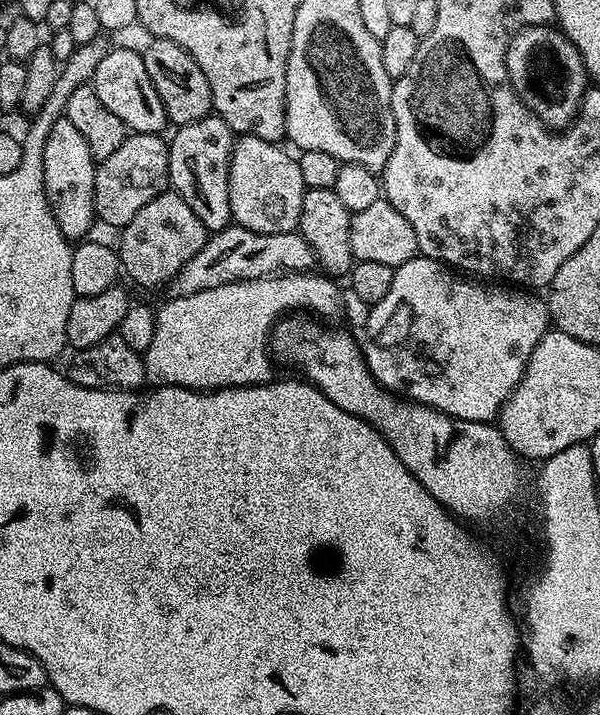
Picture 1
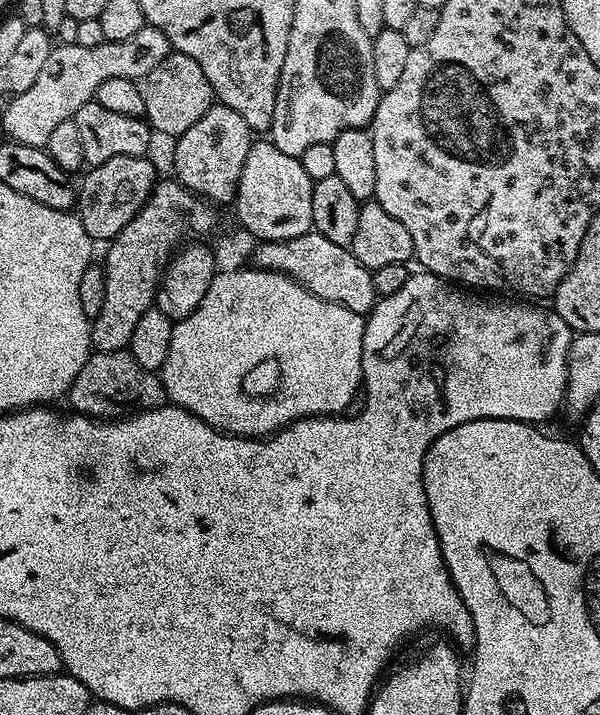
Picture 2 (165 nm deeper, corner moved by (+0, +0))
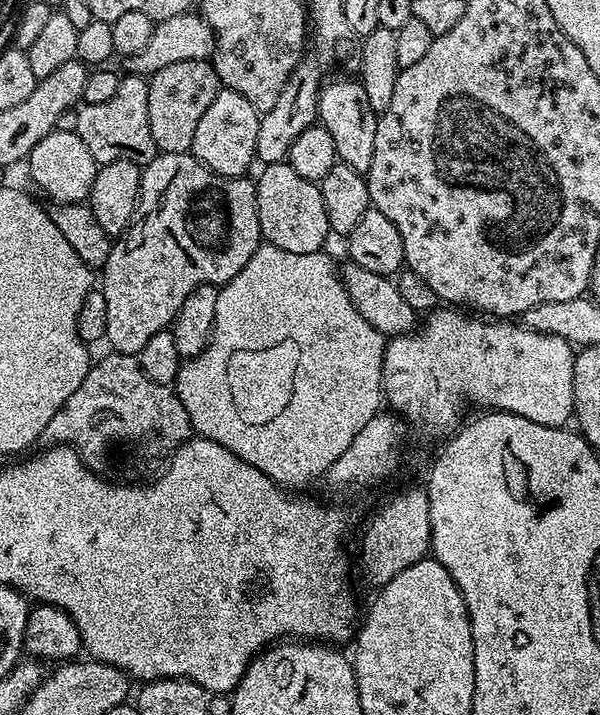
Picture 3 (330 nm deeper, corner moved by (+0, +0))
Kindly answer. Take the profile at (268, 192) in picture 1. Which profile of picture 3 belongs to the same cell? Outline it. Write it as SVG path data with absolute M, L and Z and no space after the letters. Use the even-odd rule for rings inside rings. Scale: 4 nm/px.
M266 164L259 169L260 177L255 177L256 205L258 206L258 222L260 235L267 243L278 246L278 250L290 250L290 254L314 254L325 247L330 229L326 216L326 202L322 202L320 185L315 180L302 178L298 170L287 164Z

